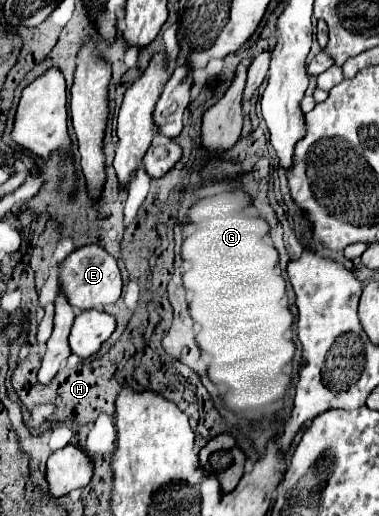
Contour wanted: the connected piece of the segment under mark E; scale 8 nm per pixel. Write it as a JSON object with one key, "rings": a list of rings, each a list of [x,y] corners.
{"rings":[[[85,245],[67,255],[67,259],[59,263],[59,285],[77,311],[103,309],[121,297],[121,273],[117,261],[99,245]]]}

